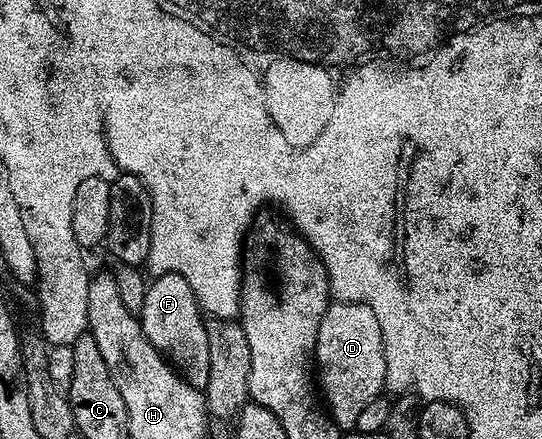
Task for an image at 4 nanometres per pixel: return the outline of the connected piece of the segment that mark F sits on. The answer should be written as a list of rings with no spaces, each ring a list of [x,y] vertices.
[[[178,273],[155,276],[148,284],[146,301],[142,301],[138,318],[150,345],[156,347],[189,385],[203,389],[206,381],[210,381],[210,345],[206,341],[205,316],[186,277]]]

